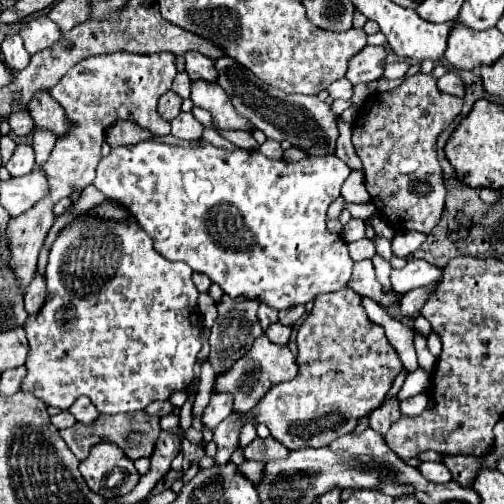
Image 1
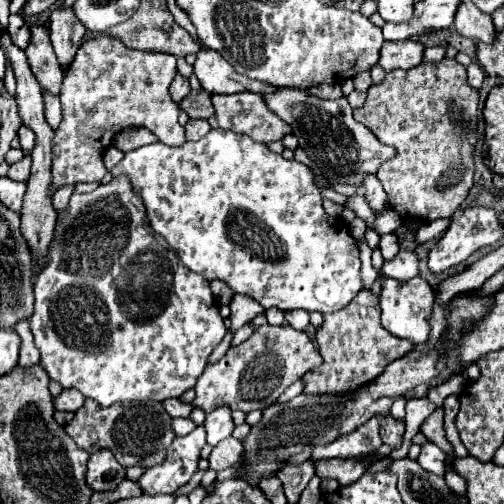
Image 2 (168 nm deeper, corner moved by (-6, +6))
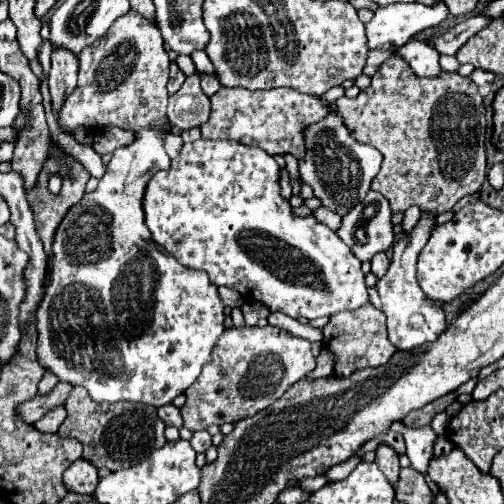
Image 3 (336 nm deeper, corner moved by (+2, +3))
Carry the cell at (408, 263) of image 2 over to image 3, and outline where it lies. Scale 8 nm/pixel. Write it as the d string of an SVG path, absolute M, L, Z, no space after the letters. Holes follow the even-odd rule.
M378 253L376 257L372 257L372 273L374 273L378 279L384 277L384 273L388 271L388 267L390 267L390 259L388 259L386 253Z

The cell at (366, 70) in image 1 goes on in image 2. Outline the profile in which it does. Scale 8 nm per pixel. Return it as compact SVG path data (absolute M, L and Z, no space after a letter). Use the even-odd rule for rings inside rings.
M386 40L384 46L380 48L380 58L376 64L382 66L386 72L396 70L396 68L408 70L422 62L422 54L424 54L424 46L420 42L412 42L412 40L390 42L390 40Z

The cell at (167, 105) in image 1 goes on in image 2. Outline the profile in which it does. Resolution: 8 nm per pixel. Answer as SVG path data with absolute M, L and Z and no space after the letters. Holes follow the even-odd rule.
M176 76L174 78L174 82L170 84L170 96L172 96L172 100L176 102L176 104L180 104L182 102L182 98L186 96L190 92L190 84L188 84L188 78L184 78L184 76Z

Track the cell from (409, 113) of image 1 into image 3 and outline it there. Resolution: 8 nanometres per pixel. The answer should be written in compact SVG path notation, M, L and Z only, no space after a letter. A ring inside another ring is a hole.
M392 53L392 57L374 73L368 87L354 99L346 95L340 97L336 109L358 143L372 145L382 153L382 167L372 179L372 189L390 201L394 213L416 205L422 211L440 215L450 211L462 197L472 195L482 187L486 179L486 107L478 87L468 77L442 71L438 77L420 79L400 55Z

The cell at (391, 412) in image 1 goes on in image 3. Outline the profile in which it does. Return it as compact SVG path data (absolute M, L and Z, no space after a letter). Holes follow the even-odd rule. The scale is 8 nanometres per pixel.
M380 445L376 449L376 465L380 467L380 471L384 471L384 477L388 479L390 485L398 481L400 465L398 465L398 453L394 449L390 449L388 445Z

